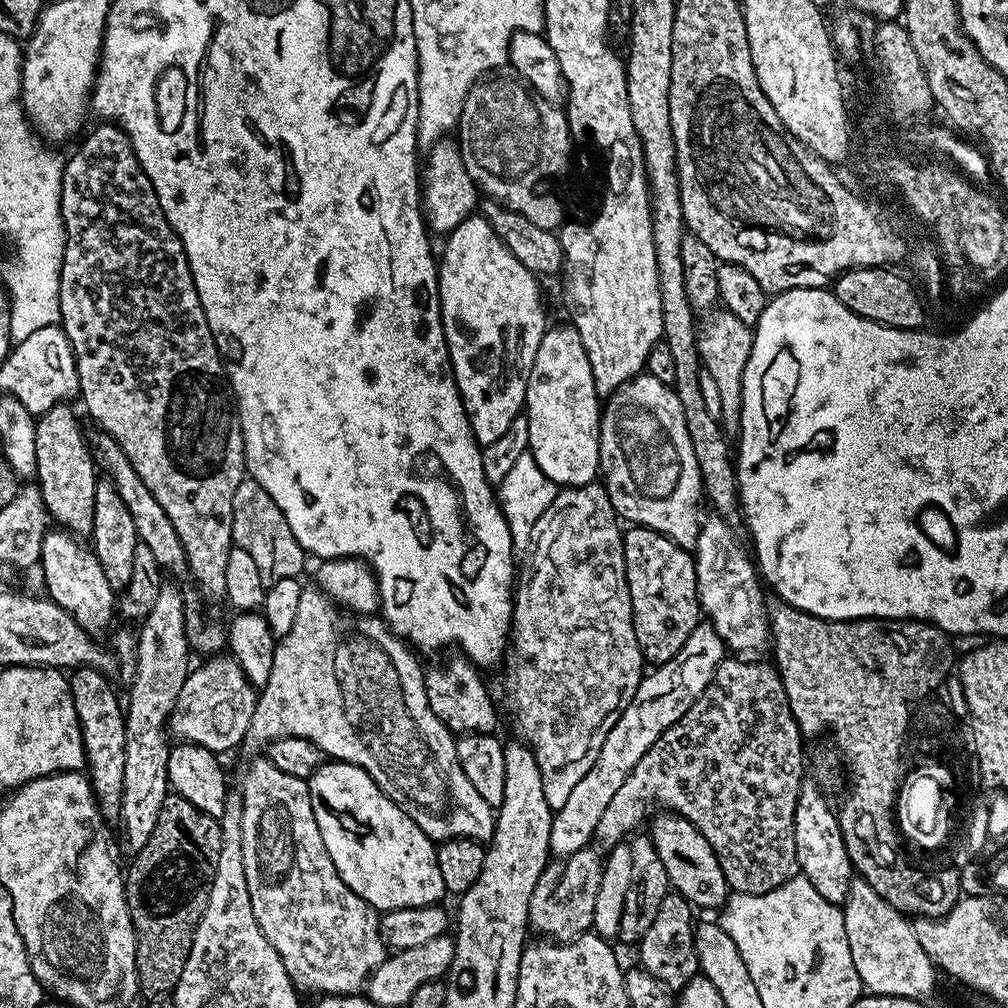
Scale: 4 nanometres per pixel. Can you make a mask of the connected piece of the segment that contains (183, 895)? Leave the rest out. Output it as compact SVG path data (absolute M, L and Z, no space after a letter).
M169 794L166 802L162 802L162 814L158 814L158 826L154 826L154 834L150 834L150 842L135 853L133 862L126 868L124 881L124 897L128 900L128 909L134 930L140 928L139 940L144 936L191 936L194 938L200 919L210 898L210 890L214 882L214 870L218 866L218 854L222 850L222 830L217 817L208 816L198 810L186 798Z

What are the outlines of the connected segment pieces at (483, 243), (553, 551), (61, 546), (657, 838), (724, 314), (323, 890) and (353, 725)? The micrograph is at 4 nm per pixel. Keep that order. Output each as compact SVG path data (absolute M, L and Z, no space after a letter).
M483 214L467 216L453 232L447 233L445 240L448 241L444 244L444 257L441 255L438 260L440 317L444 327L444 340L448 344L448 357L452 360L452 372L456 375L456 385L460 391L461 398L464 399L464 409L468 415L472 433L476 441L483 446L492 442L498 442L506 434L506 430L510 430L514 418L521 415L522 409L525 407L524 399L528 393L530 370L534 366L534 358L538 354L538 346L542 342L546 331L546 323L544 324L544 300L540 297L539 286L536 285L538 283L537 277L530 270L526 270L526 266L522 266L522 262L518 262L518 258L514 258L514 254L510 254L510 250L500 241L498 234L494 234L490 222Z
M593 482L582 488L561 487L557 491L554 502L549 506L548 513L536 523L534 547L531 552L532 573L528 576L528 585L525 588L517 587L514 592L512 622L516 665L512 668L512 712L516 715L516 728L520 731L521 736L519 739L531 748L532 753L536 756L538 770L542 774L542 782L546 790L546 802L553 810L557 810L566 805L574 786L578 785L578 782L581 782L590 768L594 766L595 759L598 758L599 751L602 750L602 744L606 741L606 736L610 734L615 723L622 718L623 711L630 706L641 679L645 675L646 661L638 646L638 638L632 621L632 603L630 602L630 590L626 582L626 566L624 565L624 532L616 511L612 509L607 487L603 483Z
M54 528L43 538L39 565L44 570L47 597L74 617L91 636L104 633L116 618L116 591L108 579L91 547L86 547L75 535Z
M671 810L659 814L661 816L652 820L650 839L662 858L662 866L666 866L669 885L685 896L693 909L723 909L728 903L730 889L710 842L706 842L704 835L685 816L678 816Z
M726 310L713 311L709 316L712 317L705 324L703 321L696 333L700 363L703 371L708 372L710 378L714 378L718 385L718 394L722 394L722 414L719 419L725 433L736 434L740 430L744 375L754 346L754 328L753 325L742 322L742 318L734 318L734 314Z
M267 758L260 761L244 776L244 796L242 795L242 858L246 866L246 886L250 890L250 906L254 910L254 918L262 930L262 934L278 950L278 958L282 958L282 966L286 966L288 977L296 985L301 993L316 992L325 996L350 996L359 993L367 985L372 972L386 959L386 945L380 935L381 917L377 909L366 904L361 896L354 894L342 882L330 854L326 850L326 842L322 842L322 830L318 830L318 822L314 818L314 810L308 793L308 782L299 780L288 774L282 774L280 770L271 764Z
M305 587L301 594L301 602L299 603L298 614L294 620L293 629L290 630L288 636L277 643L276 653L274 654L274 670L270 674L270 682L266 684L264 689L259 691L256 697L256 709L254 710L253 720L250 722L248 736L252 740L253 738L256 739L261 746L267 745L274 740L281 740L282 738L302 738L303 740L309 740L314 746L321 748L324 751L325 757L331 758L336 762L353 764L355 768L361 768L427 834L428 839L433 842L443 842L446 840L491 841L492 834L496 831L494 810L488 805L486 798L482 798L482 794L478 794L478 790L474 790L470 778L466 778L466 774L458 762L456 740L453 733L449 732L447 726L435 716L435 711L432 708L429 712L392 710L398 704L400 704L398 708L402 708L402 700L400 700L400 692L398 692L398 686L396 686L396 672L394 672L394 668L390 666L390 662L386 660L386 656L380 650L382 650L382 646L376 640L372 640L362 630L362 622L359 615L347 610L341 610L328 595L320 591L319 587Z

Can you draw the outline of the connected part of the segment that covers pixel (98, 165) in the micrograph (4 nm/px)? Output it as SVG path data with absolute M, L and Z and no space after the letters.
M111 122L97 123L97 128L85 138L80 144L80 149L73 154L72 157L67 157L64 166L64 185L60 188L60 216L64 220L64 261L60 263L60 324L63 327L64 333L67 334L69 342L72 344L72 352L76 355L76 373L80 379L80 387L78 389L79 395L84 395L84 404L88 407L88 412L97 420L99 427L103 431L109 432L114 438L114 442L118 442L118 446L122 446L122 454L126 454L126 458L130 458L130 466L134 466L134 470L138 474L138 478L142 478L142 482L146 482L146 490L150 490L150 494L154 494L154 498L158 498L158 506L162 506L162 510L166 510L166 518L170 518L170 522L174 522L178 538L184 547L184 553L188 559L188 572L193 576L197 586L212 600L222 600L225 597L226 590L226 567L227 560L230 558L230 550L234 547L232 542L232 529L234 521L232 515L234 514L234 494L241 491L243 480L246 480L246 465L244 462L244 435L240 429L240 418L236 411L236 402L232 395L232 385L228 382L228 377L224 371L224 362L220 358L220 351L216 345L216 339L212 336L210 326L206 322L206 314L202 302L198 298L198 290L194 286L194 278L192 271L188 265L188 256L184 252L184 243L176 236L176 231L170 226L170 222L166 218L166 214L162 210L162 206L156 197L156 191L152 185L152 180L142 170L142 166L136 157L136 151L132 149L130 138L118 125Z

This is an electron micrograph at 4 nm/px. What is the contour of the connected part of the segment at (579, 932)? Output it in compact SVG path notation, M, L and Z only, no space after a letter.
M595 847L578 850L565 859L560 869L555 866L545 868L534 894L530 898L528 923L533 933L541 932L541 937L552 942L571 942L585 935L594 922L594 902L598 899L598 888L602 886L605 857Z

